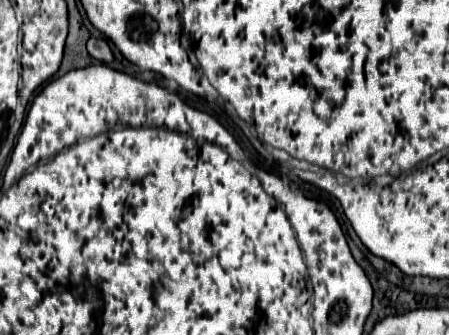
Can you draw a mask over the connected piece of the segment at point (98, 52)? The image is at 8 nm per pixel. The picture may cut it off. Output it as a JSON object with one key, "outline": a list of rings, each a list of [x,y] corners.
{"outline":[[[90,37],[88,39],[88,53],[90,53],[90,57],[98,59],[100,63],[110,63],[112,61],[112,49],[110,49],[106,39]]]}

